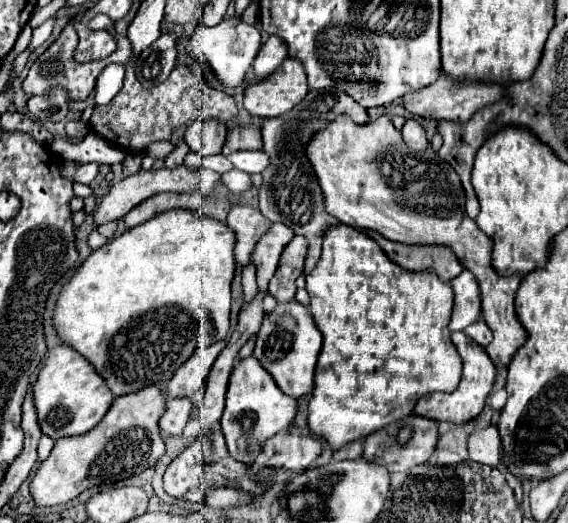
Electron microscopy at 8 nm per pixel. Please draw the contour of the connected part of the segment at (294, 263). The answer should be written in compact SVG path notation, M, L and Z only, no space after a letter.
M294 237L282 251L280 265L270 279L268 293L278 303L288 303L294 299L296 293L296 277L304 271L304 261L308 253L308 241L302 237Z

